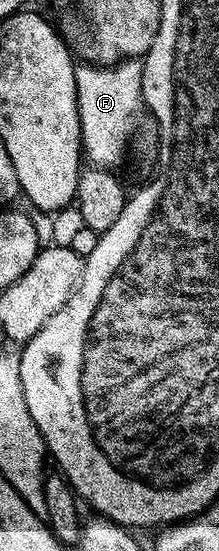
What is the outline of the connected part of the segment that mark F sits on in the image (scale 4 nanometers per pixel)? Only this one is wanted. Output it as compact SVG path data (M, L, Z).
M124 59L111 67L100 67L83 61L75 68L75 84L83 138L82 154L86 162L97 167L118 168L127 151L129 155L129 144L137 131L135 122L139 119L139 110L142 112L145 107L142 62Z

